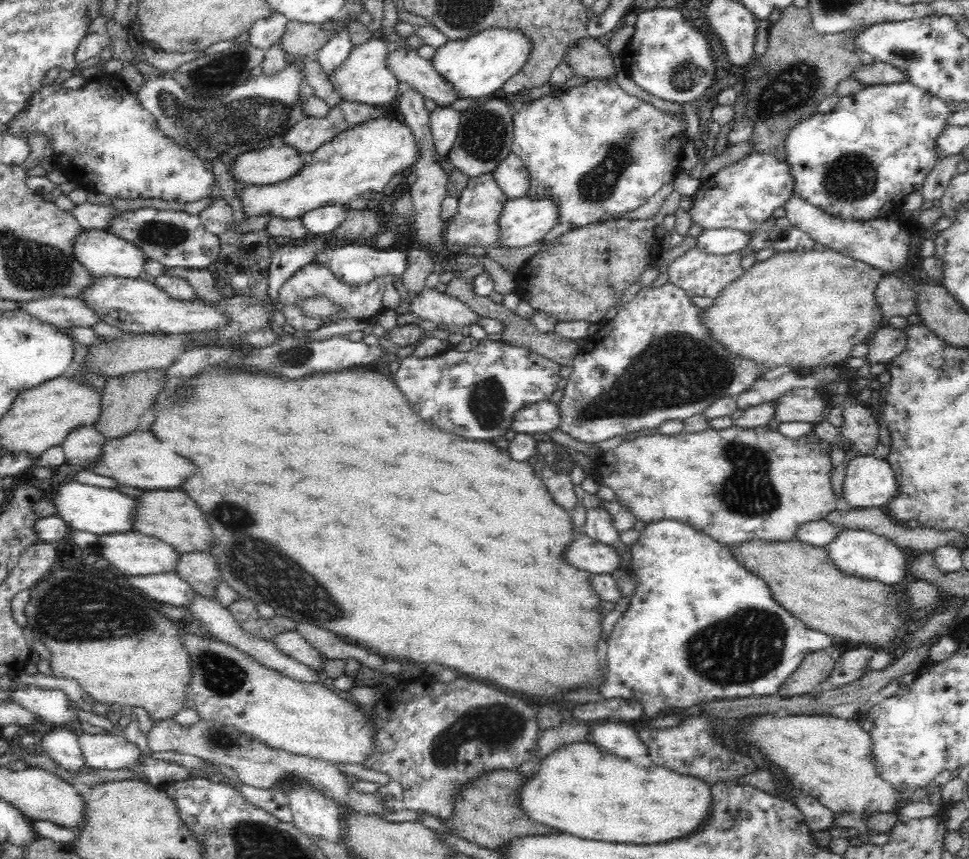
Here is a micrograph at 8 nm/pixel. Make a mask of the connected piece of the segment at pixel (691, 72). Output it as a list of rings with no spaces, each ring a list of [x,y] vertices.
[[[650,7],[644,12],[637,11],[636,23],[633,27],[633,34],[622,52],[622,61],[624,61],[623,70],[628,73],[628,78],[636,86],[640,86],[648,94],[654,94],[662,100],[683,104],[696,100],[712,84],[714,65],[708,54],[708,40],[706,40],[708,34],[704,36],[692,26],[688,26],[676,7]]]

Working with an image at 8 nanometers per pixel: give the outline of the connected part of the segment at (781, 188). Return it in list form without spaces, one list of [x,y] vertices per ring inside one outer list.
[[[750,153],[701,181],[687,212],[691,225],[700,226],[702,231],[729,228],[750,234],[771,217],[775,208],[790,200],[793,190],[793,178],[785,161],[774,158],[772,154]]]

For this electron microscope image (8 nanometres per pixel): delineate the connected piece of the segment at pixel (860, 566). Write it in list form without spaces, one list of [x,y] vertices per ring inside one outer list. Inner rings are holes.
[[[840,529],[840,532],[836,533],[836,536],[823,546],[823,549],[837,570],[854,578],[874,580],[891,585],[908,577],[904,553],[892,541],[878,536],[872,531]]]

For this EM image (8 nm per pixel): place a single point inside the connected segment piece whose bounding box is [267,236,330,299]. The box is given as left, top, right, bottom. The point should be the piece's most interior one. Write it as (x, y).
(287, 260)

